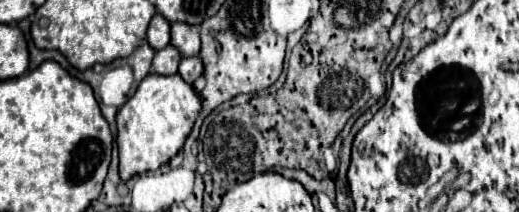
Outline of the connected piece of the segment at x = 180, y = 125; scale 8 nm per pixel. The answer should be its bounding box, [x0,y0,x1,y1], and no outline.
[117,74,201,180]

